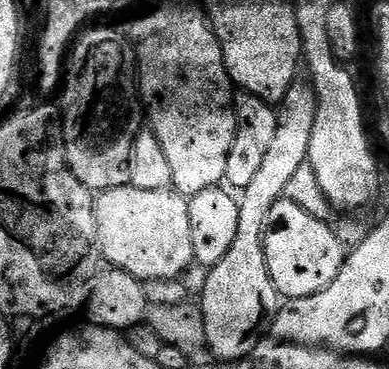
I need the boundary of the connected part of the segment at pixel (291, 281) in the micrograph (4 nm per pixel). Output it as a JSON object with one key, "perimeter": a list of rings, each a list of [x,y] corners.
{"perimeter":[[[282,198],[271,206],[269,224],[265,228],[265,257],[278,297],[298,300],[314,296],[339,274],[347,248],[329,226],[324,220],[311,218],[307,210],[299,210],[290,200]]]}

